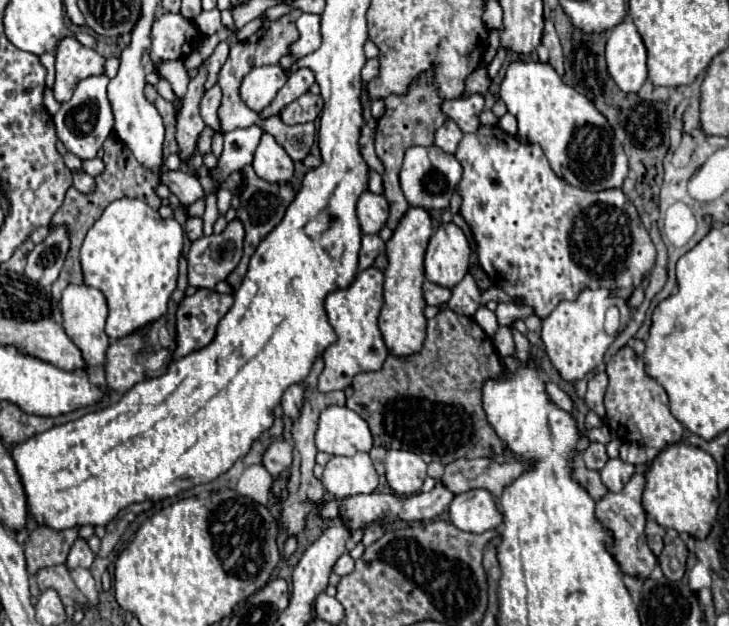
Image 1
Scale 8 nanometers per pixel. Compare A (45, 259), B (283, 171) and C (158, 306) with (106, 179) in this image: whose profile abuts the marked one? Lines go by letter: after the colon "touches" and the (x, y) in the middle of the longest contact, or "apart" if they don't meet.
A: touches (66, 253)
B: apart
C: touches (98, 218)

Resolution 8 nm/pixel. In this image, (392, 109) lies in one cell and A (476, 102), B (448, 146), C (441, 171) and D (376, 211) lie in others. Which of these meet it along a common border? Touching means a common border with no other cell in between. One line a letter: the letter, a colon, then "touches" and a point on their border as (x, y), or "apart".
A: touches (443, 112)
B: touches (436, 130)
C: touches (400, 169)
D: touches (389, 208)

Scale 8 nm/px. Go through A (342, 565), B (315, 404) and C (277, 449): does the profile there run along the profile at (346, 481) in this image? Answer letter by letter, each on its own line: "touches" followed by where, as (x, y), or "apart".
A: apart
B: touches (323, 486)
C: apart

